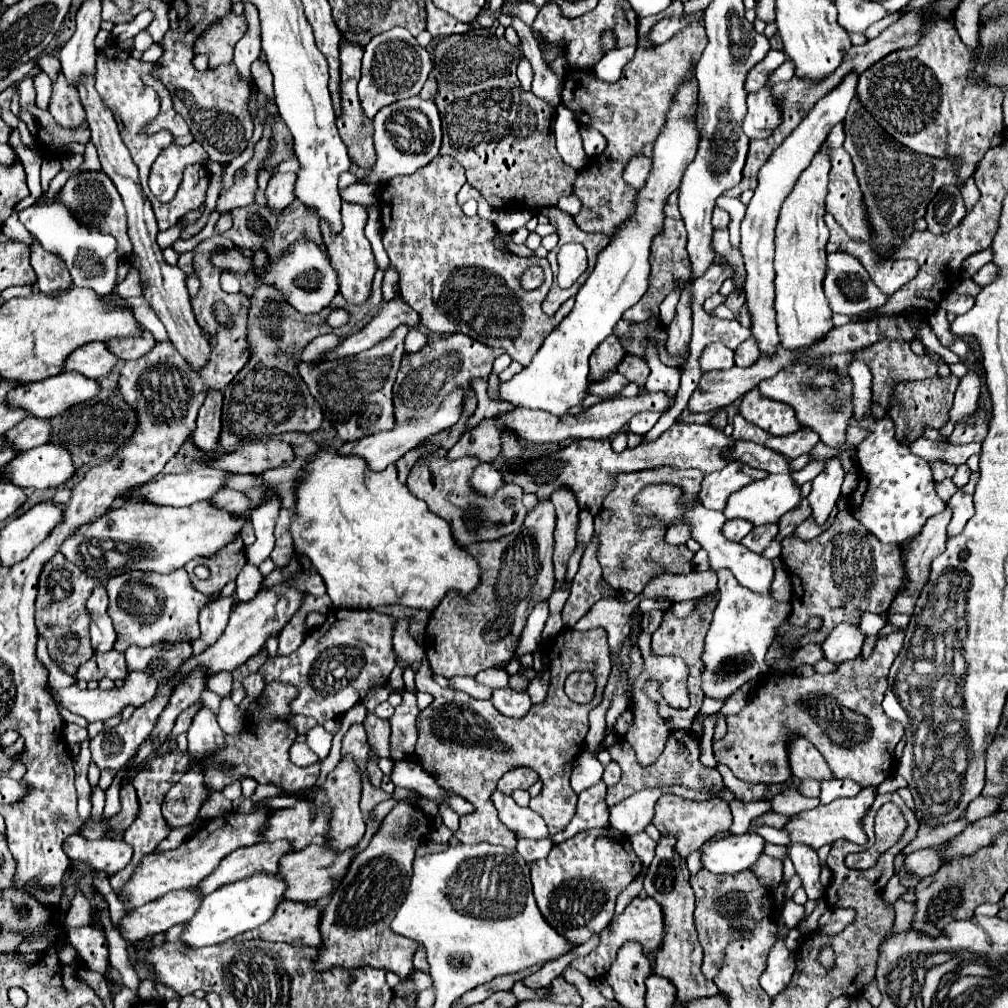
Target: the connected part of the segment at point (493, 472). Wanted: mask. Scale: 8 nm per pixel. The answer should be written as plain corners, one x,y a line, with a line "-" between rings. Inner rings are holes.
480,464
472,474
472,488
484,496
492,496
502,484
502,474
494,464

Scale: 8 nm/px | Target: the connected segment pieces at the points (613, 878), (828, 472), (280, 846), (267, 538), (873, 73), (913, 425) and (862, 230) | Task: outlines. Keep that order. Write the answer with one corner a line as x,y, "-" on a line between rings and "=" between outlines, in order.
610,826
578,832
554,846
544,860
532,862
532,886
544,920
574,946
600,934
614,916
616,896
640,874
642,862
632,850
630,838
=
834,456
826,462
826,468
812,480
812,492
808,502
812,506
812,518
818,524
824,524
840,496
840,486
844,478
844,468
840,460
=
278,840
274,844
268,842
258,842
252,846
238,848
230,852
220,866
206,878
202,880
196,890
198,894
206,896
214,892
216,888
224,884
232,884
238,880
246,880
246,876
254,876
254,872
278,872
278,860
290,852
290,844
284,840
=
270,492
266,500
256,510
252,510
250,516
256,532
256,542
250,548
246,548
246,558
250,564
260,566
260,562
270,556
274,548
274,524
278,510
280,510
280,500
274,492
=
946,20
930,22
928,28
924,30
924,36
922,36
920,42
918,42
918,46
914,46
914,48
910,48
910,50
892,52
890,56
886,56
886,58
882,58
880,62
876,62
872,68
868,68
868,70
860,76
860,80
858,80
858,90
856,90
860,102
864,104
864,108
866,108
866,110
878,120
878,124
880,124
892,138
896,138
900,144
908,146
908,148
914,150
914,152
922,152
922,154
928,154
928,156
934,156
934,158
954,158
954,160
960,164
960,166
958,166
960,184
964,184
964,182
974,174
976,164
982,160
982,156
986,154
986,150
990,150
992,146
1004,142
1004,138
1006,138
1006,134
1004,134
1004,120
1002,120
1002,92
1000,92
1000,88
994,88
992,84
980,86
980,84
976,84
974,80
970,80
970,72
974,70
974,60
976,60
976,56
972,54
970,48
966,48
966,46
962,44
962,40
960,40
960,36
958,36
954,24
950,24
950,22
946,22
=
934,376
926,380
908,380
908,382
898,382
894,386
892,398
890,398
890,410
888,416
892,418
896,426
896,440
900,444
910,446
910,440
918,440
918,436
924,434
926,428
940,428
944,426
950,416
950,408
954,402
954,392
958,388
958,378
956,376
=
844,148
830,150
830,182
826,212
856,240
870,242
870,224
862,206
862,192
854,176
854,166

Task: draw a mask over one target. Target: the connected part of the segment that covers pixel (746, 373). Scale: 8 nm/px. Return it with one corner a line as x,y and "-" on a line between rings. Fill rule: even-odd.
778,346
778,356
774,358
766,358
766,356
760,356
758,362
750,368
738,368
738,366
732,366
728,370
710,370
710,372
704,372
702,378
700,378
700,384
698,388
694,390
690,402
688,402
688,410
698,414
698,412
712,412
712,410
720,410
728,404
732,404
734,400
742,398
746,392
750,392
754,386
758,386
762,380
774,376
778,370
782,370
786,364
794,364
796,356
792,356
792,352
784,350
782,346

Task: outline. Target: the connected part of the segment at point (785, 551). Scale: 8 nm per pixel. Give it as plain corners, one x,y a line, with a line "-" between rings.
840,510
834,524
814,540
804,542
802,538
790,534
782,540
780,558
792,578
794,596
790,600
790,624
806,626
810,616
820,616
824,620
820,632
804,634
794,648
814,644
814,640
822,644
832,628
842,622
858,626
864,612
886,614
904,574
900,564
900,546
882,544
878,538
870,536
870,532
866,532
866,528
862,528
862,524
858,524
848,510

